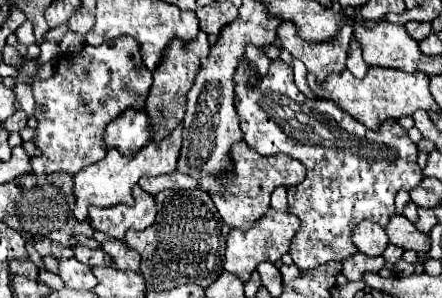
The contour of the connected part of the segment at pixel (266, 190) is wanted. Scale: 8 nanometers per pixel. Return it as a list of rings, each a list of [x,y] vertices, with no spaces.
[[[234,143],[230,149],[230,157],[232,157],[233,169],[232,173],[226,177],[218,177],[216,175],[207,175],[202,173],[200,177],[200,186],[206,189],[207,193],[214,201],[216,209],[220,211],[224,223],[228,223],[230,227],[238,227],[238,229],[250,229],[260,217],[264,217],[264,213],[270,209],[270,193],[278,187],[290,187],[290,185],[298,185],[304,181],[306,177],[306,169],[300,161],[288,157],[288,155],[258,155],[254,149],[246,149],[248,145],[244,143]]]

